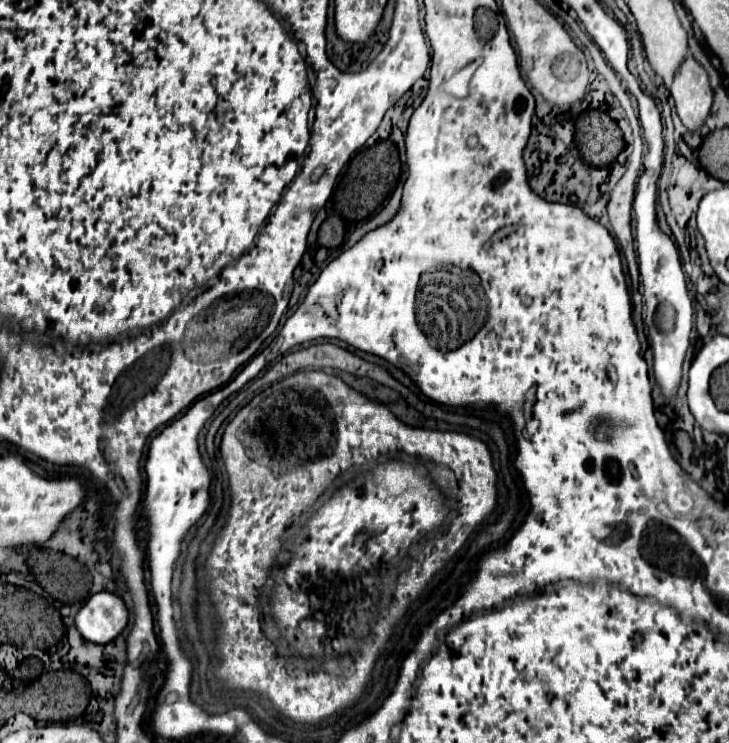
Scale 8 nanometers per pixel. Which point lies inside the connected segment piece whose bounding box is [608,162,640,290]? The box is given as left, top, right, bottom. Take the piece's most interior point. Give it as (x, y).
(620, 205)

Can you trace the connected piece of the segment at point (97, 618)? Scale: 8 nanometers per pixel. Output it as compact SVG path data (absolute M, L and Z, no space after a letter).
M114 592L92 594L76 616L80 634L94 644L110 644L128 624L128 610Z

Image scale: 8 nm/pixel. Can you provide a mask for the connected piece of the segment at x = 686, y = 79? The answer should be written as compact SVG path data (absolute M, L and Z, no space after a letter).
M686 56L678 74L670 84L670 94L676 102L682 124L694 132L704 126L712 108L712 88L708 84L706 70L692 58Z

